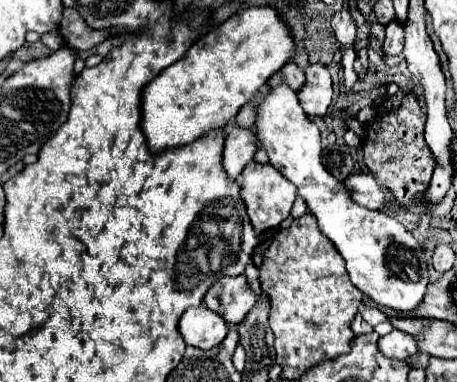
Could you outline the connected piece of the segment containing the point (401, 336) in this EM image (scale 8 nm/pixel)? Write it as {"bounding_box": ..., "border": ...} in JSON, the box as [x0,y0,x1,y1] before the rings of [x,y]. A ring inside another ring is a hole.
{"bounding_box":[379,331,417,359],"border":[[[391,331],[389,335],[379,339],[379,351],[385,357],[393,357],[393,359],[407,359],[411,355],[417,353],[417,343],[409,333],[401,333],[401,331]]]}

